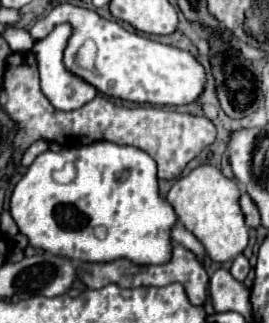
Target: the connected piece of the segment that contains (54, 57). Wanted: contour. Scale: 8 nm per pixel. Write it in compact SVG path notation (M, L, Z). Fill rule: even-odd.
M58 25L54 27L54 31L36 41L34 45L34 53L36 53L36 59L38 59L38 69L40 69L40 85L42 85L42 93L48 97L48 101L60 109L60 111L74 111L74 109L80 109L82 105L86 105L88 101L92 101L96 95L98 95L98 89L94 89L94 85L88 85L84 79L76 77L74 73L70 73L62 61L62 55L64 55L64 49L68 45L68 39L70 39L70 33L72 33L72 25Z

